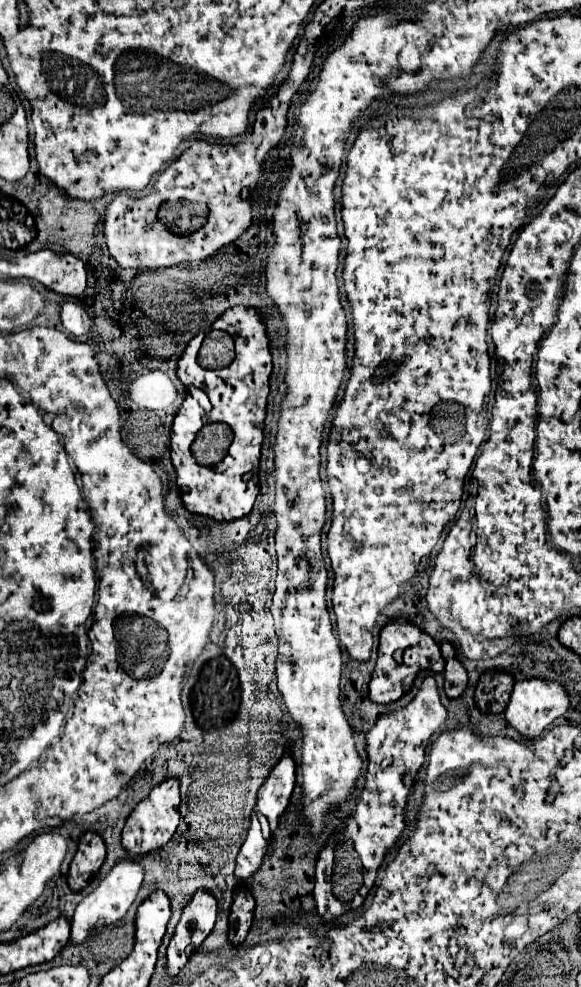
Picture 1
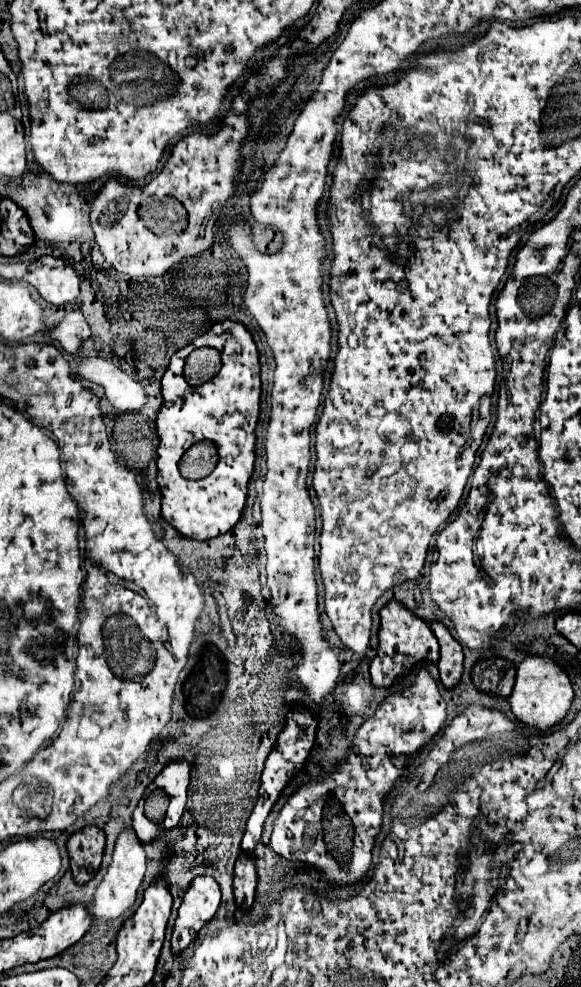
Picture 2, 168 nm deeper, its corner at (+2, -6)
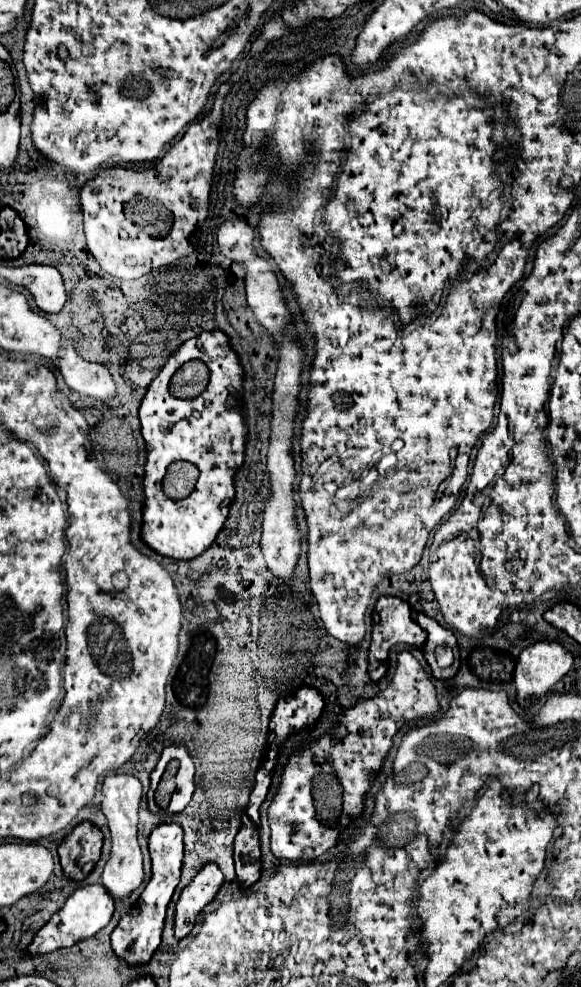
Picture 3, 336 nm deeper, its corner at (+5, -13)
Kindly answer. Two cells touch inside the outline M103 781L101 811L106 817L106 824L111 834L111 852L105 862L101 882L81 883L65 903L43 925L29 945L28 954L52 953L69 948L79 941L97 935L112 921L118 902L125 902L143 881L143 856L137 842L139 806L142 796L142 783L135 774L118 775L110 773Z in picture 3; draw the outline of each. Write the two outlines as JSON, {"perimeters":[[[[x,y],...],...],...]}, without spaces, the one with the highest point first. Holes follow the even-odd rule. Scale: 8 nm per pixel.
{"perimeters":[[[[110,773],[103,781],[101,811],[106,817],[106,824],[111,834],[111,852],[105,862],[101,884],[117,902],[125,902],[143,881],[143,856],[137,842],[139,806],[142,796],[142,783],[135,774],[118,775]]],[[[101,882],[81,883],[77,890],[69,895],[61,908],[52,915],[48,923],[39,929],[31,945],[26,949],[28,954],[52,953],[53,951],[69,948],[79,943],[79,941],[97,935],[101,929],[106,928],[108,923],[112,921],[117,903],[117,900],[109,894],[109,891],[105,890]]]]}

